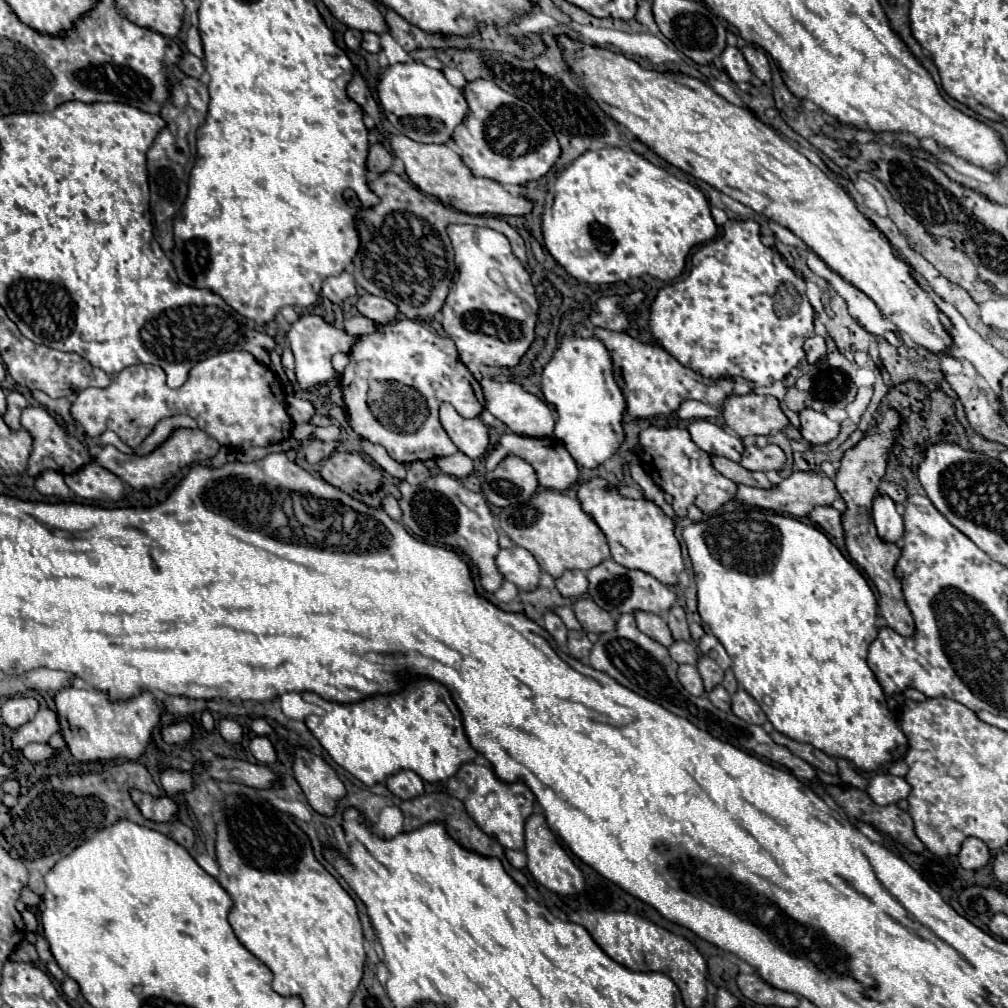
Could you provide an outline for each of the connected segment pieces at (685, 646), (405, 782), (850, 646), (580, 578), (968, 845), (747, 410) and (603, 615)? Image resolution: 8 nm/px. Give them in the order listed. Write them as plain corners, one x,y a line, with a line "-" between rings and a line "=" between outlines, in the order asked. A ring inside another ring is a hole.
674,642
668,650
678,664
696,664
698,660
698,648
694,642
=
402,770
402,772
394,774
394,776
390,776
390,778
386,780
386,788
388,788
394,796
398,796
398,798
402,798
402,800
416,798
416,796
424,794
424,782
422,782
422,778
420,778
418,774
414,774
412,770
=
744,508
744,510
734,510
734,512
724,512
724,514
714,514
704,518
702,522
694,522
682,530
684,542
688,546
688,554
694,566
694,576
696,576
696,586
698,586
698,612
704,622
708,622
712,634
724,644
728,656
732,658
732,670
739,687
744,688
766,712
768,720
772,722
774,730
780,734
796,740
796,742
806,742
812,744
814,748
826,752
828,756
834,758
844,758
850,760
856,768
864,772
878,770
886,762
900,760
906,750
908,750
908,740
898,728
896,720
892,718
884,692
874,676
874,672
868,666
868,646
874,642
878,630
874,626
876,622
876,596
864,576
852,566
842,552
816,528
810,524
804,524
800,520
788,518
788,516
778,516
766,510
754,510
754,508
=
566,570
566,572
556,580
556,590
558,590
564,598
584,596
586,590
588,590
588,580
586,580
584,572
580,572
580,570
=
966,838
962,842
960,854
958,854
958,862
962,868
966,870
976,870
986,866
990,860
990,850
986,848
984,842
980,842
978,838
=
764,394
728,396
724,402
724,422
740,436
768,436
788,426
780,400
=
580,598
574,604
574,612
586,632
602,634
616,628
616,620
612,618
612,614
608,614
606,610
600,610
600,606
592,602
592,598

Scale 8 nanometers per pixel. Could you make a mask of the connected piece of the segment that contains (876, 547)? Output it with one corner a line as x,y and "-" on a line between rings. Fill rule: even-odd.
892,408
878,414
876,424
864,434
864,438
856,446
852,446
850,450
844,452
842,466
836,474
836,490
842,496
842,500
846,502
846,510
842,512
842,526
844,526
846,550
850,554
850,558
874,582
874,586
880,594
878,608
880,608
880,614
884,616
886,624
902,636
912,636
914,634
914,620
912,620
912,614
904,602
900,580
894,576
894,564
900,556
900,548
892,542
884,542
878,536
876,526
872,522
872,498
876,496
876,490
884,478
896,438
900,438
900,418
896,418
896,414
900,414
900,412
892,410

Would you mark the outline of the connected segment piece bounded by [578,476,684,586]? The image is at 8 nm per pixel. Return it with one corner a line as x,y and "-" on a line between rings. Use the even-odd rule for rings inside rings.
600,476
580,484
578,500
582,508
596,520
596,524
606,534
612,558
618,564
632,570
648,572
666,586
678,584
678,576
684,570
680,542
674,534
674,520
666,516
660,506
646,498
642,500
624,498
616,486
612,486
608,480

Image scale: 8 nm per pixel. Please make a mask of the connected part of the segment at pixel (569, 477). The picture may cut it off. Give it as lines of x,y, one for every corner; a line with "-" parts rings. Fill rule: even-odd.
508,432
508,434
504,434
500,438
500,444
488,456
486,470
492,470
494,466
498,466
506,456
520,456
520,458
524,458
536,470
538,484
542,488
566,490
568,486
572,486
578,480
578,466
576,466
574,458
568,454
568,450
564,450
562,442
556,442
556,438
524,438
524,436

